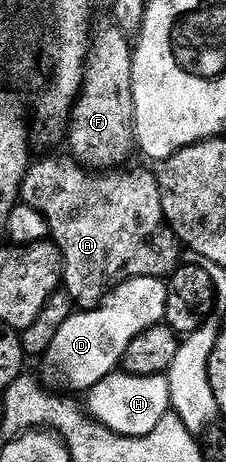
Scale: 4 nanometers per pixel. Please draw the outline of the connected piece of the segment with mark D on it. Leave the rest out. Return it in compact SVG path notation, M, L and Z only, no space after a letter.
M128 277L109 289L104 300L93 309L72 312L58 327L58 335L42 354L48 373L58 384L87 391L120 364L126 343L146 327L163 322L167 284L159 277Z

